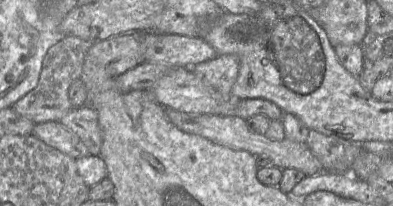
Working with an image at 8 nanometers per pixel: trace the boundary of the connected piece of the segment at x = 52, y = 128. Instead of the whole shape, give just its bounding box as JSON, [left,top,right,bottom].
[32,121,90,159]

